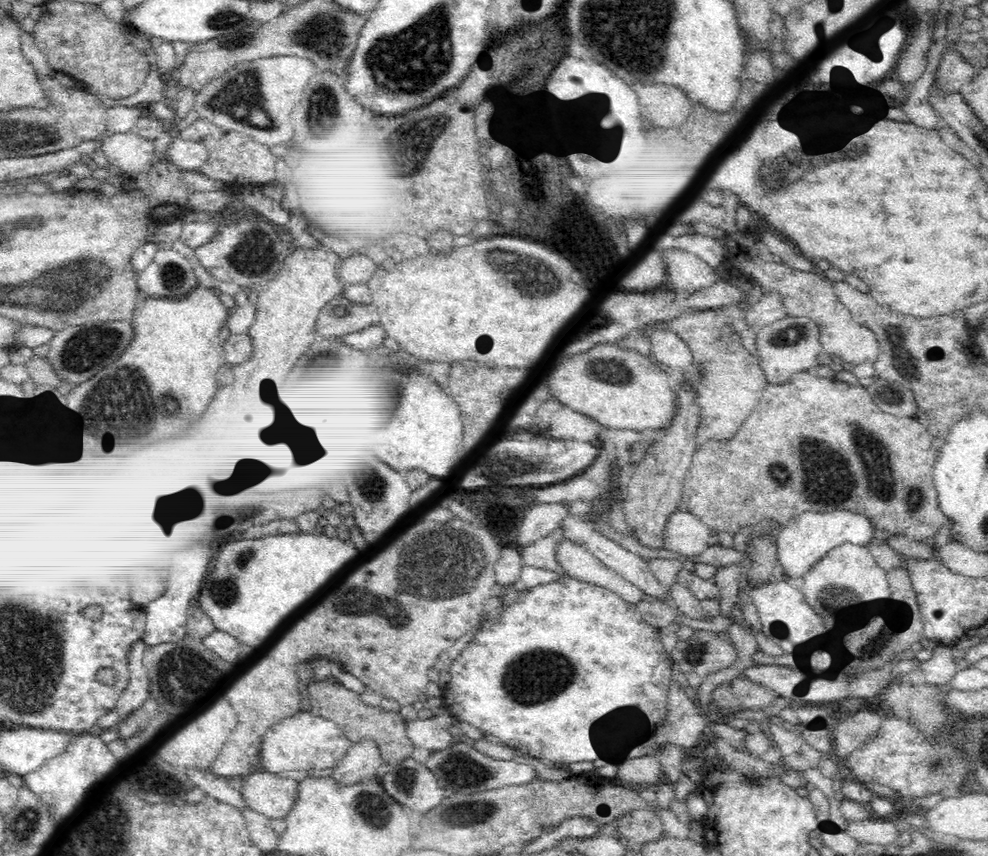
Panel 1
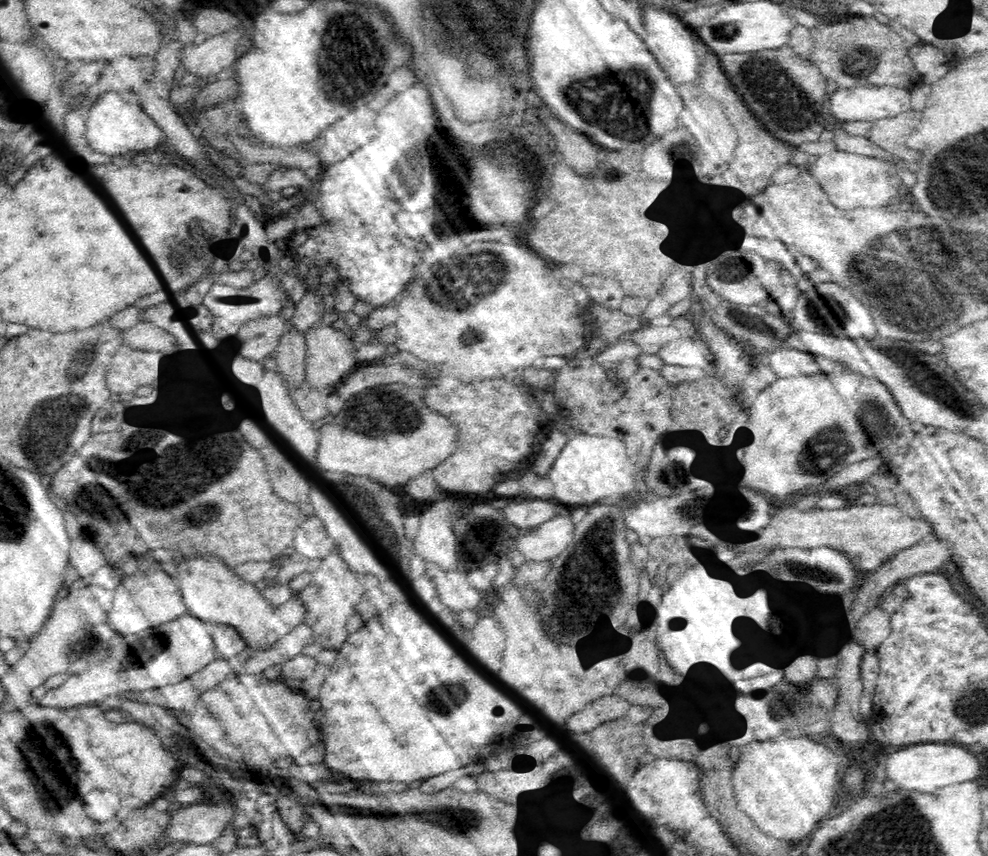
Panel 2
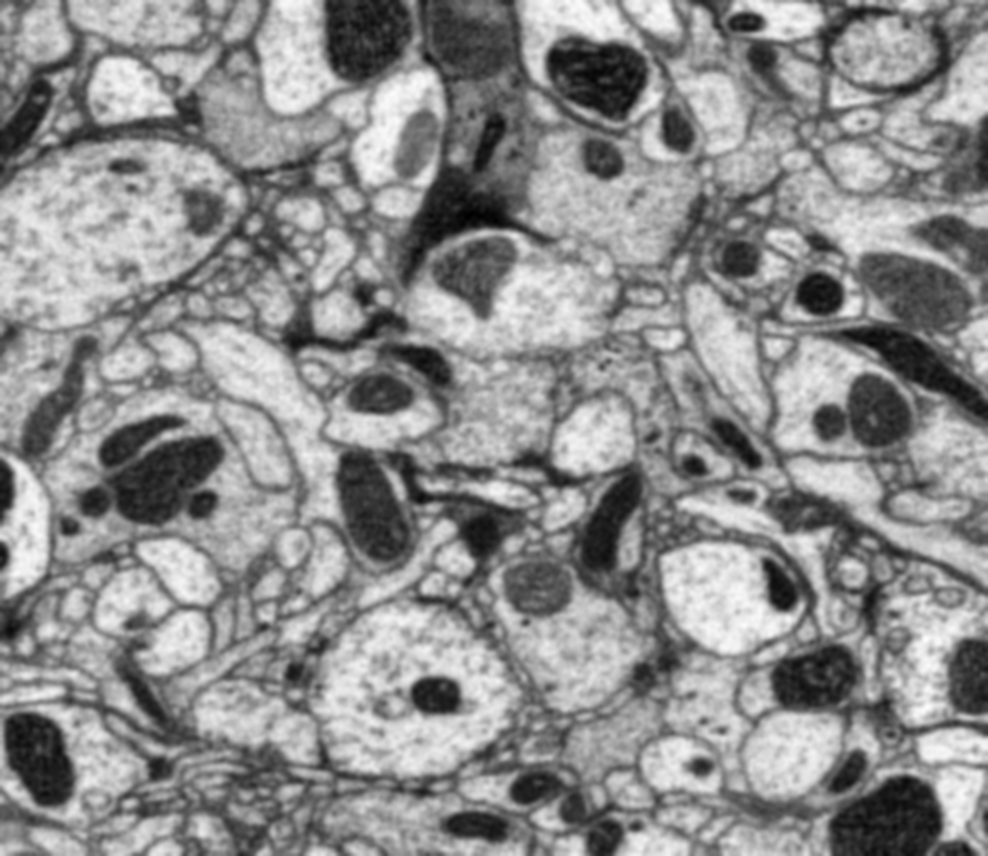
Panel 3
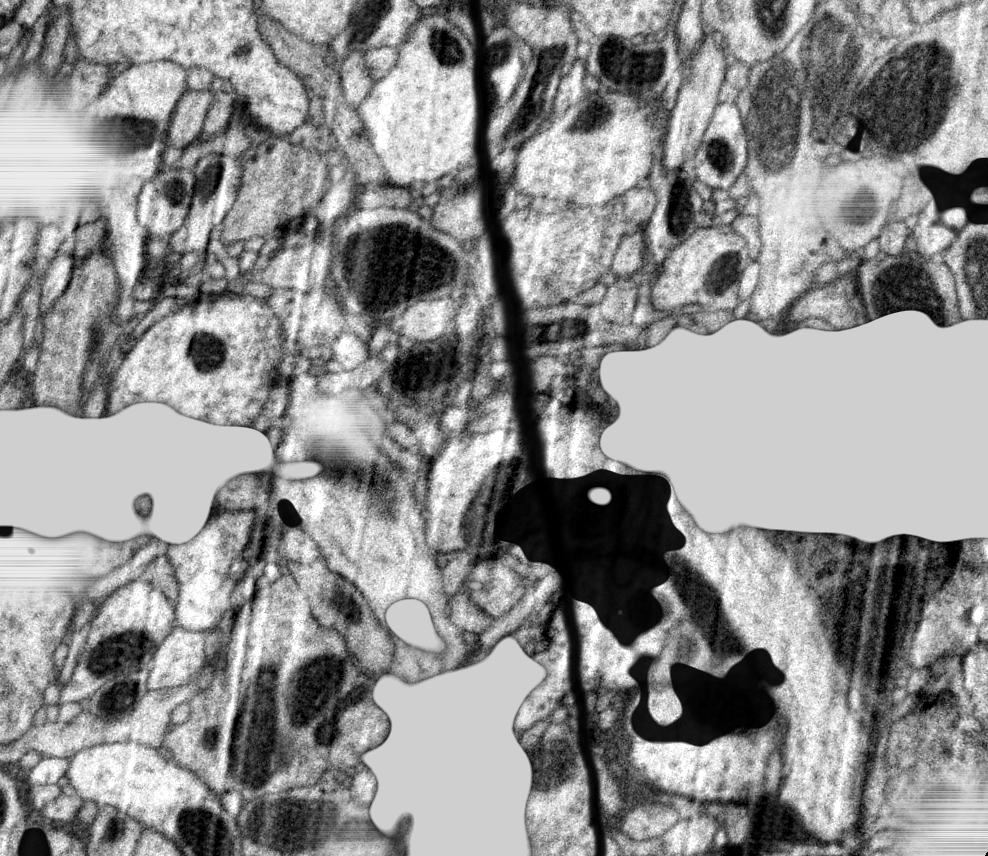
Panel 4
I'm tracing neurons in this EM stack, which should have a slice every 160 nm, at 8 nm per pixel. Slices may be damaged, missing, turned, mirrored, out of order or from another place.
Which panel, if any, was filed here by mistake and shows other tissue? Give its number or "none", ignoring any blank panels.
none

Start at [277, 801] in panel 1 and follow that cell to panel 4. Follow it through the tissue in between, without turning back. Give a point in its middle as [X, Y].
[190, 116]

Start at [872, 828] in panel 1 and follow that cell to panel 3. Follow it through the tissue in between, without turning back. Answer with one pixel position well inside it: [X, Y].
[113, 847]

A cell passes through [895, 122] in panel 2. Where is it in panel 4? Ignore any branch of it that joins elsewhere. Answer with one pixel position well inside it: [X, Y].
[916, 192]

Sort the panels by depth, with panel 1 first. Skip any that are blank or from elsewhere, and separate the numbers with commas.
1, 3, 2, 4

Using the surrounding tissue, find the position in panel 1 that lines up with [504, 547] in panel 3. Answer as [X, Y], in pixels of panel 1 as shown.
[469, 533]

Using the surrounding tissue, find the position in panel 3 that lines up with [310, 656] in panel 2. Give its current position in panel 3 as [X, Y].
[299, 665]

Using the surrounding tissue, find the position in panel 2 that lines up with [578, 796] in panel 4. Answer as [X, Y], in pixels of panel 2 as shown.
[175, 219]

